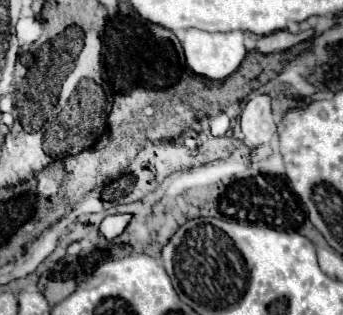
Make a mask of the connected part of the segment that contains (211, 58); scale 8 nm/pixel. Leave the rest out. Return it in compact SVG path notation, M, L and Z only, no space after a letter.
M187 29L183 37L183 49L189 69L213 81L229 77L247 55L241 31L207 33L199 29Z

